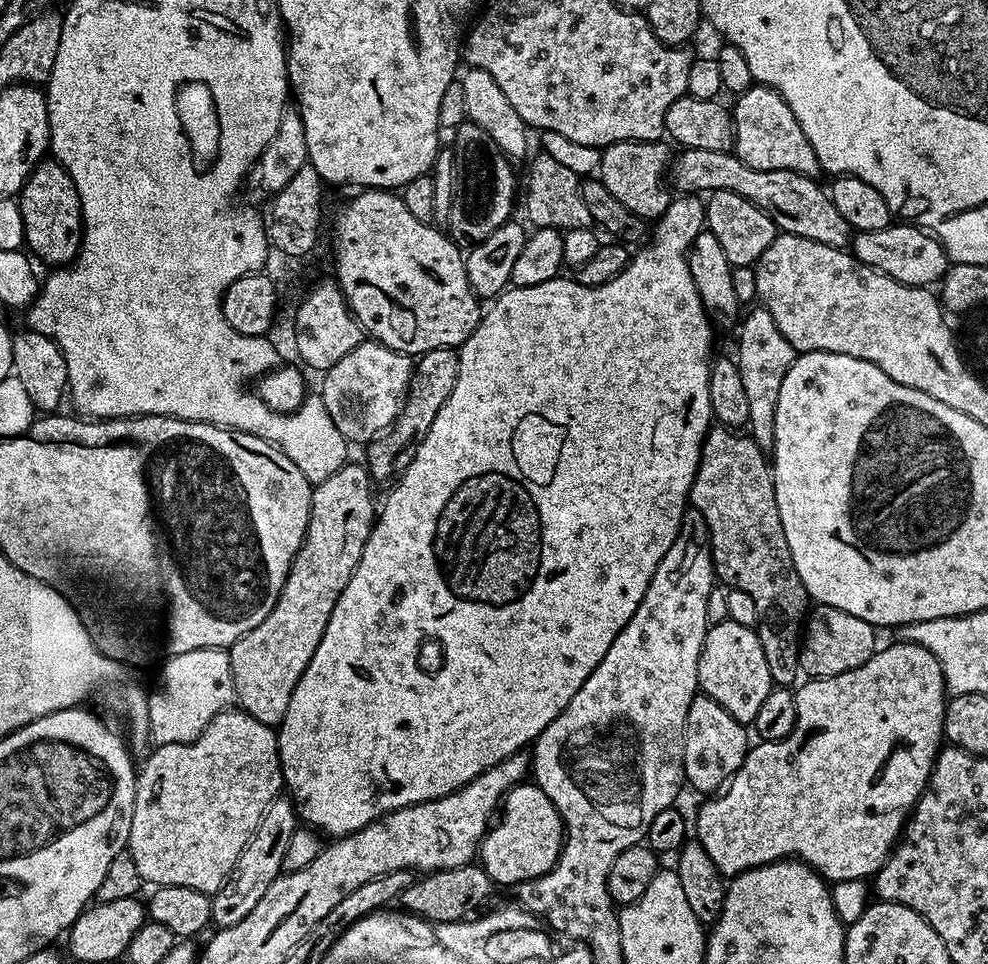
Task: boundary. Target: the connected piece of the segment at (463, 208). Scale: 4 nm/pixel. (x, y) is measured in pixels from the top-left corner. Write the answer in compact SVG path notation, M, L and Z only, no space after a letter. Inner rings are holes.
M465 122L455 129L454 175L452 178L452 205L446 221L447 235L461 246L479 244L509 223L512 199L516 196L516 176L509 160L478 125Z

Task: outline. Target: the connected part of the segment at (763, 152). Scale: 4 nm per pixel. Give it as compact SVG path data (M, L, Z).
M753 86L735 97L736 105L731 105L732 131L736 156L754 170L794 170L813 178L821 175L822 169L814 146L802 134L794 110L773 88Z

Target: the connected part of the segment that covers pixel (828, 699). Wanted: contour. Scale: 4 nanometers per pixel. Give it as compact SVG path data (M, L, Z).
M895 643L889 648L881 647L868 661L863 662L856 669L846 669L844 673L820 674L815 678L805 679L795 689L796 714L790 734L781 740L753 743L748 749L742 766L733 774L723 791L705 799L708 801L697 810L696 824L694 820L695 839L706 850L706 854L710 854L714 866L718 866L718 870L725 877L737 876L740 872L763 864L773 864L775 860L795 858L811 866L828 882L844 879L863 880L875 877L876 871L887 862L889 854L894 851L903 833L908 817L912 815L912 809L916 807L916 803L920 801L920 796L924 793L924 787L928 785L936 756L940 753L944 740L944 705L946 703L944 675L938 658L934 658L930 650L917 644Z

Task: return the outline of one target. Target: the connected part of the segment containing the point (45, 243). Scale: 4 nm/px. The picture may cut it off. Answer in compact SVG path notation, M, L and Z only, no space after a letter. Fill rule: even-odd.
M55 158L41 160L30 174L30 178L26 178L22 190L18 193L18 203L22 210L27 251L37 261L40 259L48 264L56 264L52 266L71 264L80 253L80 240L84 236L84 219L80 217L78 190L64 165Z

